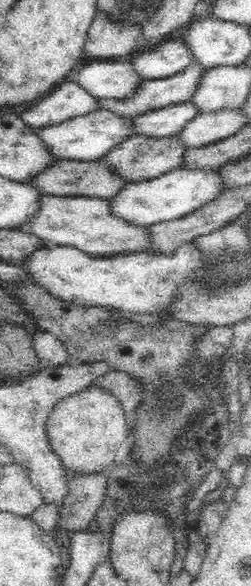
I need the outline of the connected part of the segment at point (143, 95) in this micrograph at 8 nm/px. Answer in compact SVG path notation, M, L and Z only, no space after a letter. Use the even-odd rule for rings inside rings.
M196 61L168 78L151 81L146 79L135 97L123 101L101 99L101 108L137 117L151 110L189 101L198 90L206 69L208 68Z

